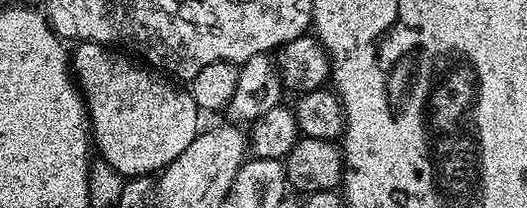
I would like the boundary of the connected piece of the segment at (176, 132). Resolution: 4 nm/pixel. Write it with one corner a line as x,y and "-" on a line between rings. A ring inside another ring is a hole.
79,42
76,47
69,61
83,103
87,106
93,146
102,161
111,165
124,179
141,178
163,171
170,162
177,160
177,156
181,156
181,152
185,152
185,148
189,148
189,144
193,144
201,129
201,111
190,89
183,87
182,90
179,87
182,85
154,69
134,66
126,53
104,46
102,42

